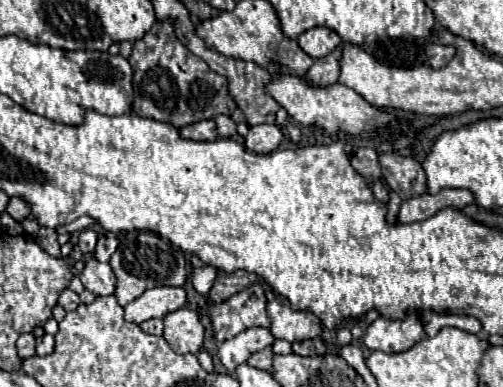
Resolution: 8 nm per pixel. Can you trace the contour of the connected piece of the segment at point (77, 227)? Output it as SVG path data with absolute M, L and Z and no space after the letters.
M82 216L72 223L69 223L67 225L64 225L62 227L57 228L56 232L58 234L62 234L62 233L71 234L75 231L80 231L80 230L83 230L85 228L88 228L89 226L93 225L95 222L96 221L89 216Z

